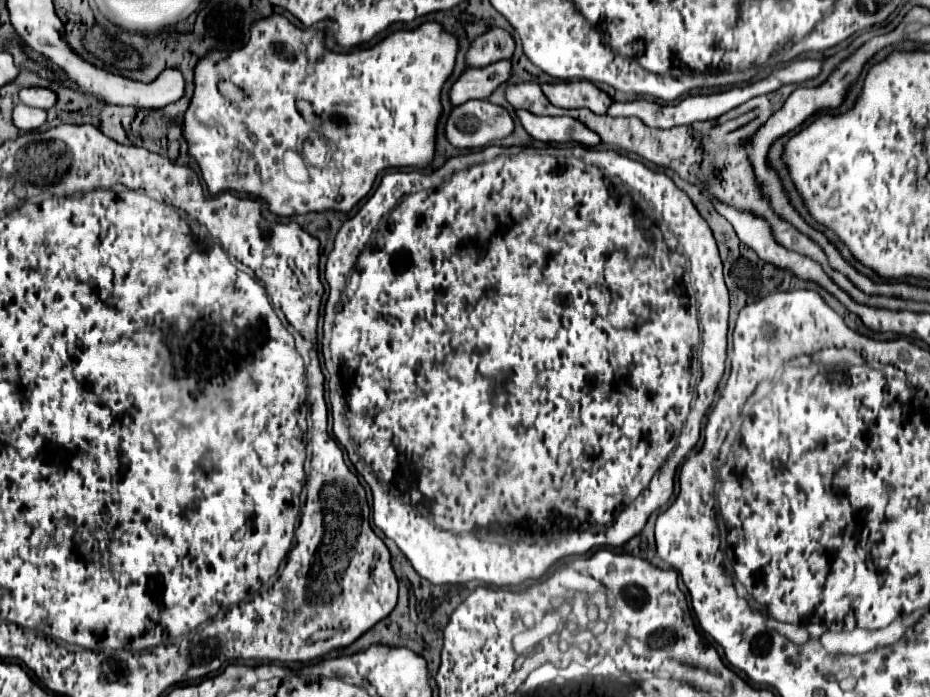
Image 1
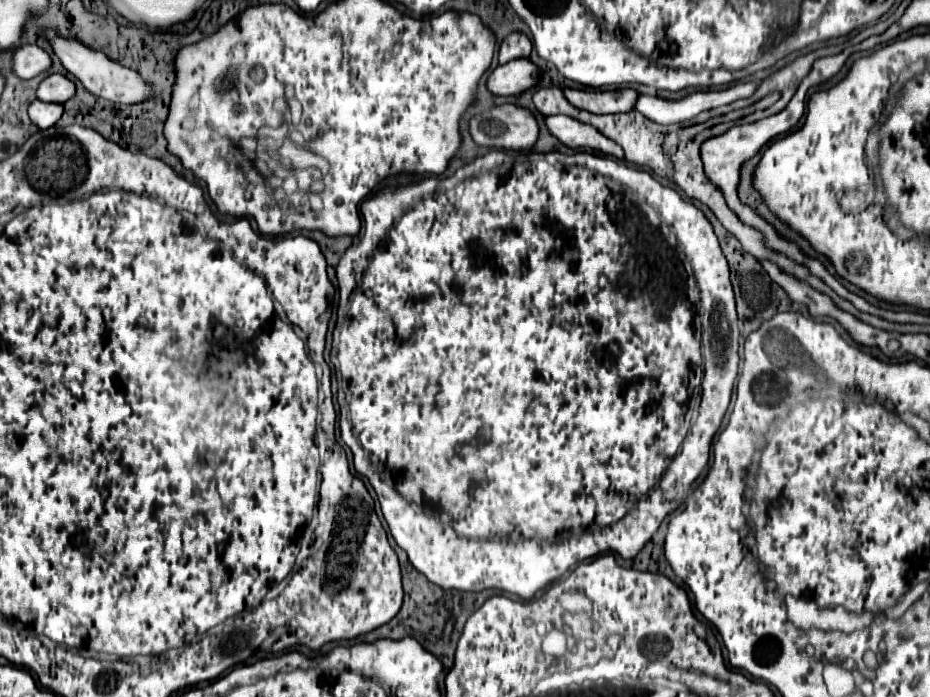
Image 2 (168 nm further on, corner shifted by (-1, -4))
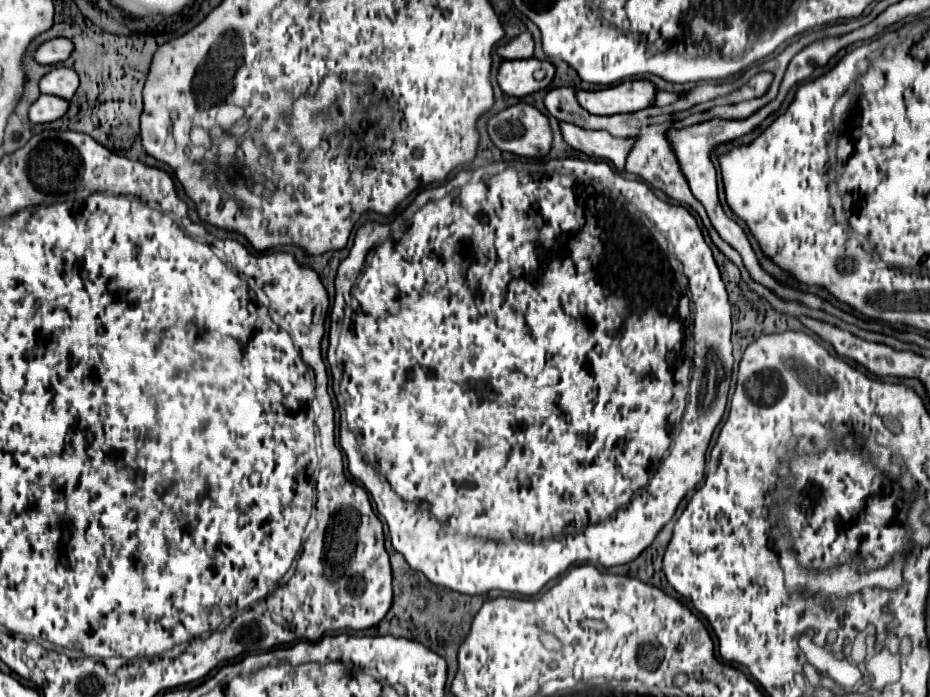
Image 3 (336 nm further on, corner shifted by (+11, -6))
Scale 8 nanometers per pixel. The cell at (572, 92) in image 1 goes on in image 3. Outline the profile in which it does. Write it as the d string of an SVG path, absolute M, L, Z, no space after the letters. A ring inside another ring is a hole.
M630 80L620 82L616 86L604 88L604 90L576 90L578 104L600 116L612 116L612 114L624 114L624 112L638 112L646 108L656 94L656 88L646 80Z

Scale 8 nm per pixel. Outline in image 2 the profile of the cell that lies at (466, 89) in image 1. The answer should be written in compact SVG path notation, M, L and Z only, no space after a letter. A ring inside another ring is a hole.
M518 58L498 66L488 78L488 88L496 96L520 96L522 92L536 86L538 78L540 68L528 58Z

